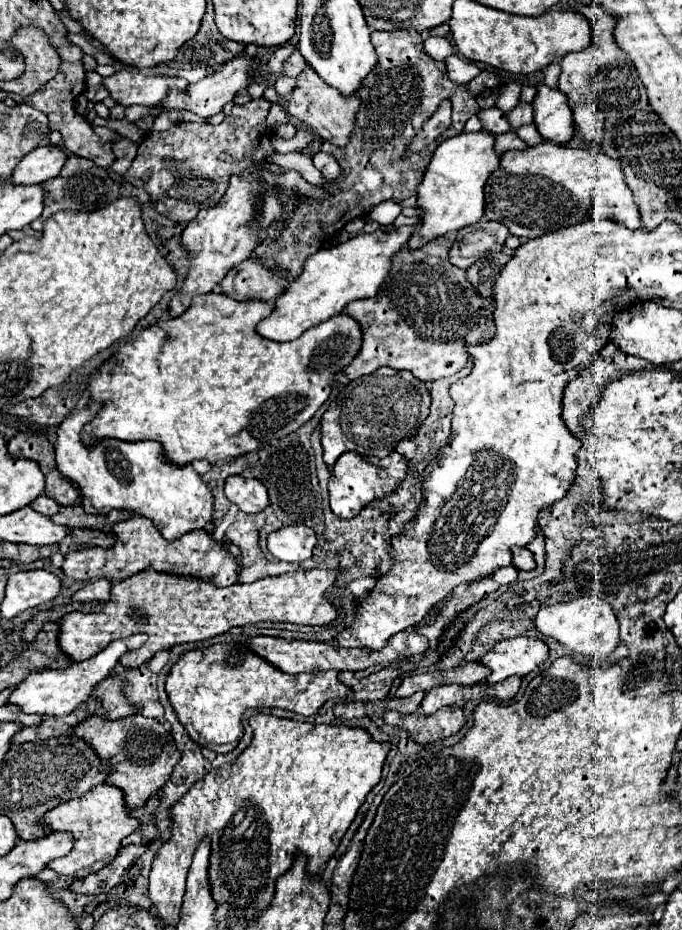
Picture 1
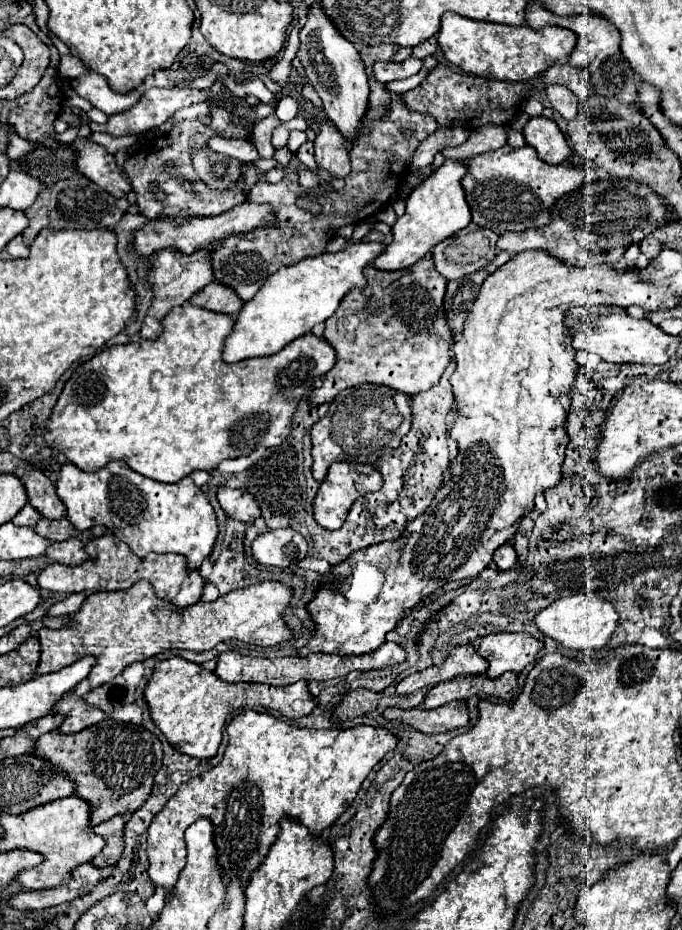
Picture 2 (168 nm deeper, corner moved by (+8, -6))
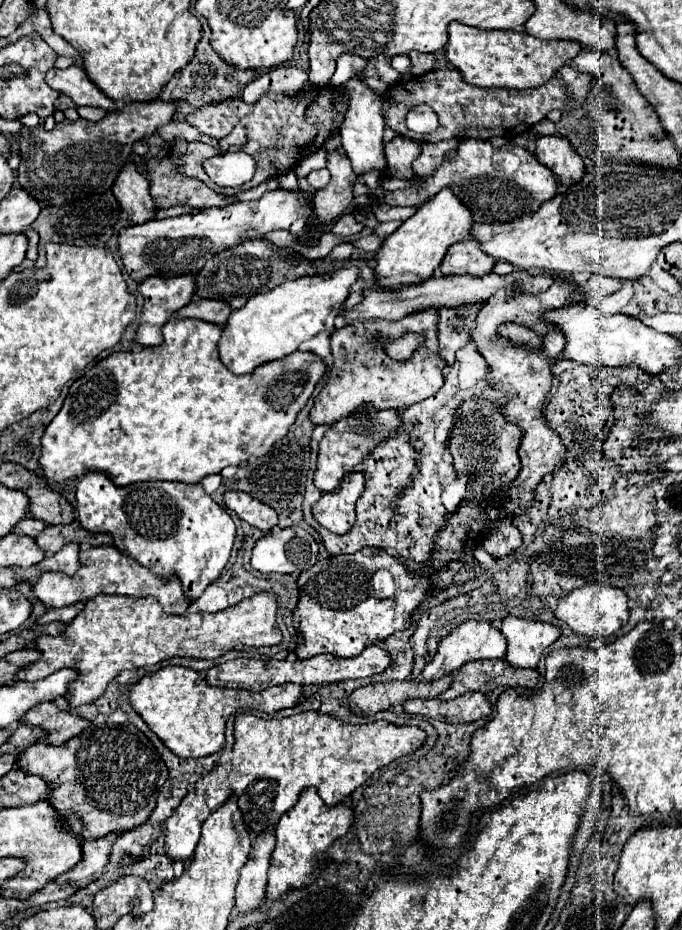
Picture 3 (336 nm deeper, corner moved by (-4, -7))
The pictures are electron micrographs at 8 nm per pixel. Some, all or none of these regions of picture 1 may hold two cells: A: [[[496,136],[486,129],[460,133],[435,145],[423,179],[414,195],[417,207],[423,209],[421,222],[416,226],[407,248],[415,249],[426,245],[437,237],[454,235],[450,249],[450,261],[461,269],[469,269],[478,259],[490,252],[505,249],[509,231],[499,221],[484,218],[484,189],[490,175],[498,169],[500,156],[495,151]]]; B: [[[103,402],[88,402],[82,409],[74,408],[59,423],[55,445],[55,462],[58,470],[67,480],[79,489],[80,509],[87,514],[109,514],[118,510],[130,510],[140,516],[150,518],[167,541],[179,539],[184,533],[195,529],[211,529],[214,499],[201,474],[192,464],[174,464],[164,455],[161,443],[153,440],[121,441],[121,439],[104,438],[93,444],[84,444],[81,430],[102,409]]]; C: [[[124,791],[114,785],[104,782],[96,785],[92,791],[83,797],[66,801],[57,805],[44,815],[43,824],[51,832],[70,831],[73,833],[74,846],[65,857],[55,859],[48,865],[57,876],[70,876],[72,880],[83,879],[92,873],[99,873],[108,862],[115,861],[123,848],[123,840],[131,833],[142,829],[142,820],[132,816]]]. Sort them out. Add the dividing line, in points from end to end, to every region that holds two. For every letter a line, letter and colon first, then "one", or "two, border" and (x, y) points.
A: two, border (483, 217), (472, 224), (463, 226), (454, 235)
B: one
C: one

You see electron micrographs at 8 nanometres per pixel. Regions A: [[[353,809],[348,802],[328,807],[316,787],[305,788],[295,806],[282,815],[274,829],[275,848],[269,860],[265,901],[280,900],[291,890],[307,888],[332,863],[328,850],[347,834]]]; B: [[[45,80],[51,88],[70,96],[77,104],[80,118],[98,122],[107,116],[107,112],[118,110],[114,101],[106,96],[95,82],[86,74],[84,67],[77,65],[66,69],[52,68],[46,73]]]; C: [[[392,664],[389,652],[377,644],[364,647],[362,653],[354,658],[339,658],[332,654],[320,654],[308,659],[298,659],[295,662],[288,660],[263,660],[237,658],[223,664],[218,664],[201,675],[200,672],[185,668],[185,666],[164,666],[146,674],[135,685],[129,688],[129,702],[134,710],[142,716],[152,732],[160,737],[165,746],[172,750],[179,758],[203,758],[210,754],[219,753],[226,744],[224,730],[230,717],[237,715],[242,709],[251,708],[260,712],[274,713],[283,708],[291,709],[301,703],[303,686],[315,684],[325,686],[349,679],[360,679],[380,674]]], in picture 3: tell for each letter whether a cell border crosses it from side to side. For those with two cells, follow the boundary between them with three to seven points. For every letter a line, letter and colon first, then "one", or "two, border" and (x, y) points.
A: one
B: two, border (78, 107), (80, 105), (90, 105), (101, 107), (107, 111)
C: two, border (204, 676), (208, 683), (220, 687), (250, 691), (287, 682), (302, 687)

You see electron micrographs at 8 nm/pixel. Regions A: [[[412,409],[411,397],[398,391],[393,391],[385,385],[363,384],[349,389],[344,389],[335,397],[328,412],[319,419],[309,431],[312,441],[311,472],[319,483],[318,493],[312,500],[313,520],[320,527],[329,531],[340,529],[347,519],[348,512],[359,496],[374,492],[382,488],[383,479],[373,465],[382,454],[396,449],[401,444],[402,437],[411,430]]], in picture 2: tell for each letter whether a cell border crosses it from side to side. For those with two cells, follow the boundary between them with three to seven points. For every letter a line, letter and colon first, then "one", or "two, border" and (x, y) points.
A: two, border (372, 464), (336, 461), (327, 470), (320, 483)

